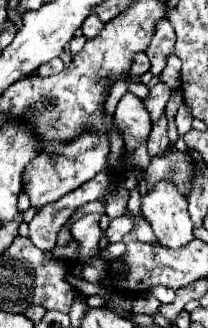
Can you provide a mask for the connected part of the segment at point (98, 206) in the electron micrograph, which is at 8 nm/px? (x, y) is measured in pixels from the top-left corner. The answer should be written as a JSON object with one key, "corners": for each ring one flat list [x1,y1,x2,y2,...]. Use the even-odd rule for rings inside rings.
{"corners":[[93,201,84,204,79,207,71,216,67,223,67,227,70,228,72,223,76,222,79,218,86,214,90,213,100,213,105,214,106,212,106,203,104,201]]}

